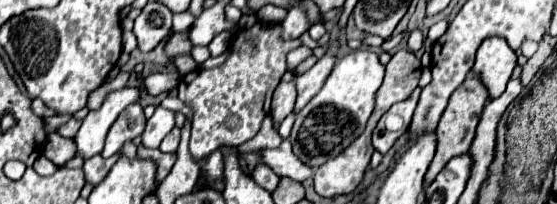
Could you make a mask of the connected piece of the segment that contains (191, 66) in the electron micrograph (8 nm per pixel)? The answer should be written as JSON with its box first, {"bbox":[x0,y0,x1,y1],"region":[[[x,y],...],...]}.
{"bbox":[174,55,198,75],"region":[[[182,55],[182,57],[178,57],[178,59],[174,61],[174,65],[178,67],[180,75],[186,75],[186,73],[190,73],[190,71],[198,69],[198,63],[196,63],[190,55]]]}

